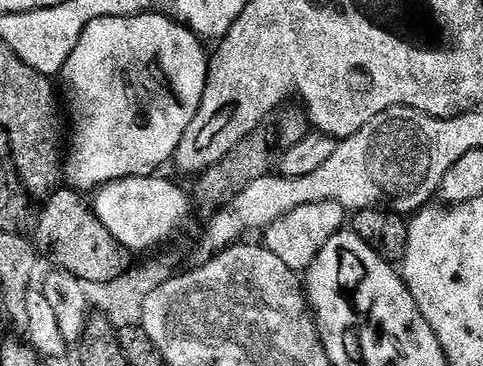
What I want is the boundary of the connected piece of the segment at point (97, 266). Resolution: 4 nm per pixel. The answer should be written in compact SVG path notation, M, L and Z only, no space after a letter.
M63 187L52 197L52 202L44 209L44 229L34 236L41 249L49 249L55 264L83 281L110 281L118 279L130 268L129 250L125 249L106 227L96 218L95 212L83 201L81 194L71 187Z

